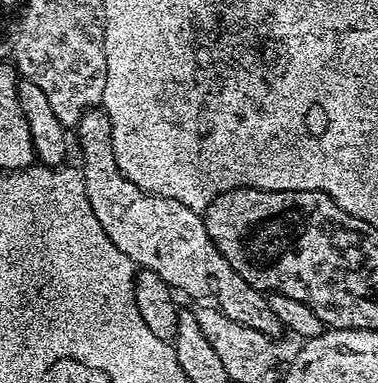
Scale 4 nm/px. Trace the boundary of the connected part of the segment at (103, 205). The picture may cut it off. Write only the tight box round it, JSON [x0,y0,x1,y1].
[76,108,283,336]

